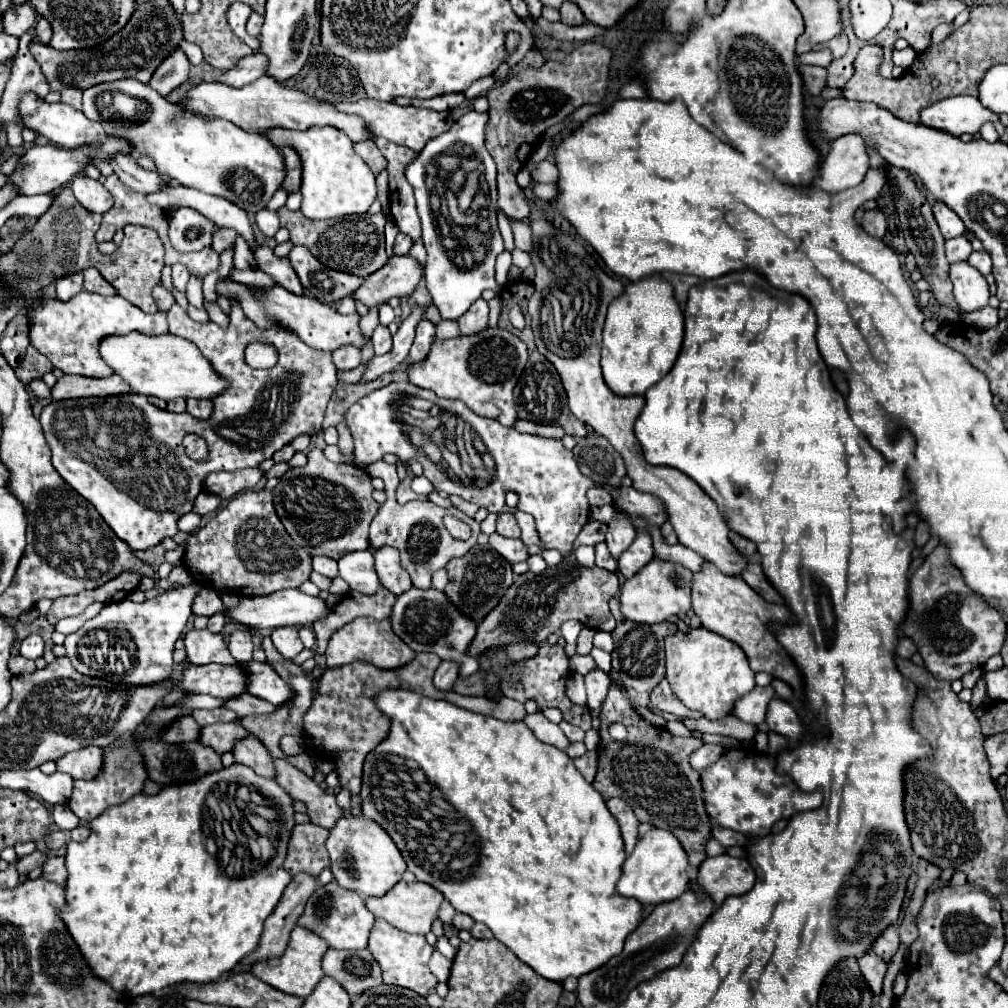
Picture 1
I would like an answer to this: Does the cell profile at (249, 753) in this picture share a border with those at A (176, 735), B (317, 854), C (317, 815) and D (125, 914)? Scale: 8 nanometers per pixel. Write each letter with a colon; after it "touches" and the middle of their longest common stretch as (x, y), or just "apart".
A: apart
B: apart
C: touches (275, 768)
D: touches (255, 771)

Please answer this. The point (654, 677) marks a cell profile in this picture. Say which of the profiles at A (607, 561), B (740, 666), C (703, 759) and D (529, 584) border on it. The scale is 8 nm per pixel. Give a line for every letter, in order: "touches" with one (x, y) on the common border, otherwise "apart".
A: apart
B: touches (664, 651)
C: apart
D: touches (610, 610)

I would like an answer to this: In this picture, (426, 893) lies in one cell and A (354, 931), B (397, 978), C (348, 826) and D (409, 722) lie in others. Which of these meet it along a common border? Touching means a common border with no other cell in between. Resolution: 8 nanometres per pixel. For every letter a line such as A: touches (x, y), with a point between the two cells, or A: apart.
A: touches (367, 908)
B: touches (399, 928)
C: touches (386, 892)
D: touches (433, 887)

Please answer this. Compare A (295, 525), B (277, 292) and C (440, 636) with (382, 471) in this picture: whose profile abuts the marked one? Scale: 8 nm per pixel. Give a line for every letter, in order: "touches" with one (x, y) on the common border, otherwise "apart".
A: touches (370, 524)
B: apart
C: touches (421, 588)

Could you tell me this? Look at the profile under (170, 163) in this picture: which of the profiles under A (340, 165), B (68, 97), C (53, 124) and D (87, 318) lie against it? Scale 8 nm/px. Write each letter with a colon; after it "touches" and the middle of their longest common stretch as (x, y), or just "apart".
A: touches (272, 142)
B: touches (81, 99)
C: touches (95, 120)
D: apart

